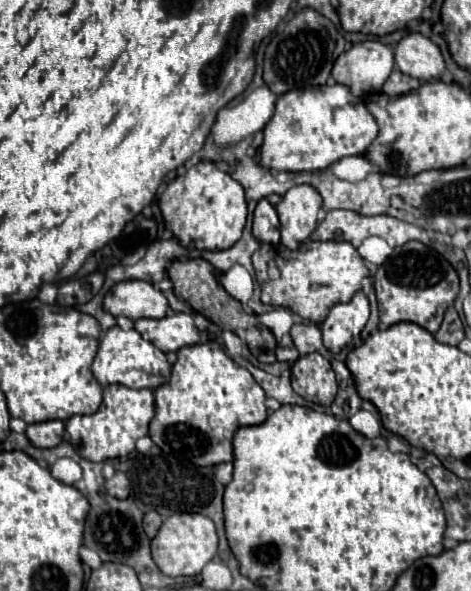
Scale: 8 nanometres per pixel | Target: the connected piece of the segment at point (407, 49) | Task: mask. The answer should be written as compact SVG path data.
M421 33L405 35L393 53L399 71L419 81L435 81L445 71L445 61L439 47Z

